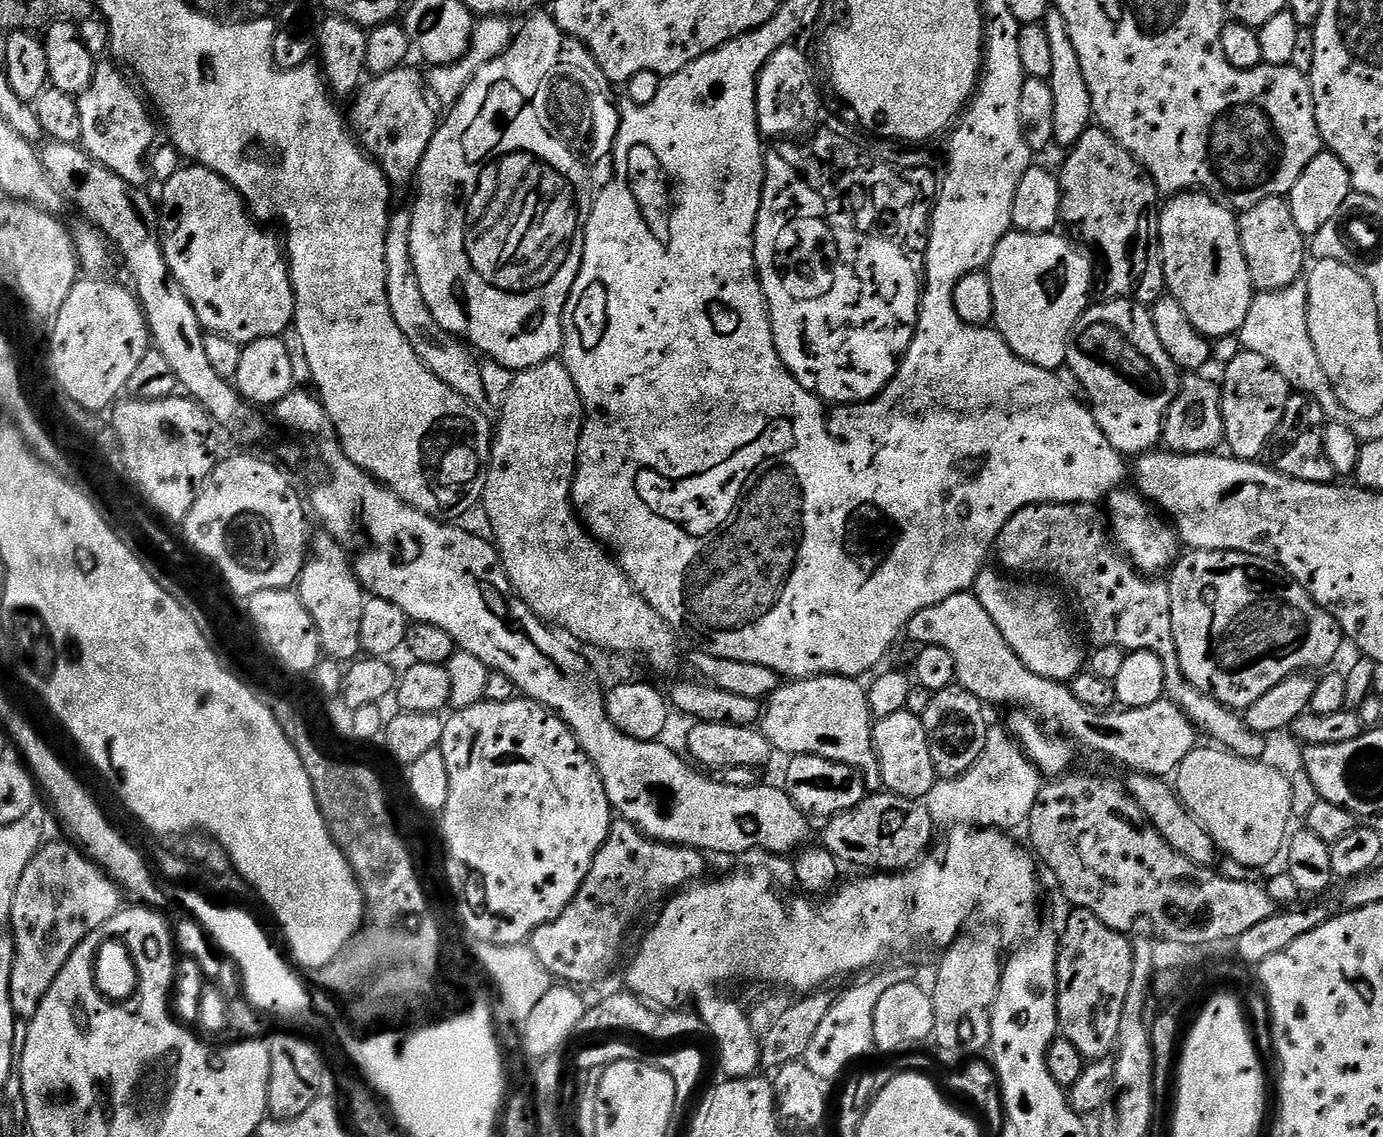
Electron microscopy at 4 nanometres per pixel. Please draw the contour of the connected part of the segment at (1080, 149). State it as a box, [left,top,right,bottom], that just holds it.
[1058,126,1166,306]

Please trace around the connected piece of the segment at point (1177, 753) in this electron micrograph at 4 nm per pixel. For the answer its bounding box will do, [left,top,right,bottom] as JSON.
[906,591,1197,777]

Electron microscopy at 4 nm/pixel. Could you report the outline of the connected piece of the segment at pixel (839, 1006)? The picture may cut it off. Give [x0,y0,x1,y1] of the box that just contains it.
[802,968,917,1082]

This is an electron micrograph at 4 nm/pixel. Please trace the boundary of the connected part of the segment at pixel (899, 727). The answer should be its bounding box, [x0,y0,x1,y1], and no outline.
[872,710,937,800]

